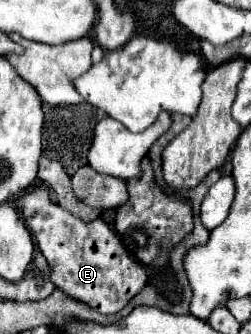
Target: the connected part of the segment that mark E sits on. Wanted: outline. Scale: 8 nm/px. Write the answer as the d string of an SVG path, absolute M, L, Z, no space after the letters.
M39 187L27 191L23 197L27 197L27 225L49 263L49 277L65 295L103 315L111 315L119 313L147 285L145 267L127 255L119 237L103 219L85 223L53 203L47 191Z

